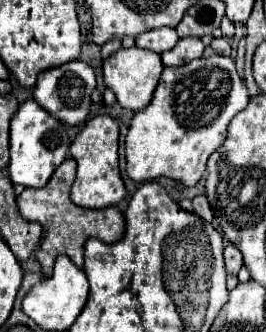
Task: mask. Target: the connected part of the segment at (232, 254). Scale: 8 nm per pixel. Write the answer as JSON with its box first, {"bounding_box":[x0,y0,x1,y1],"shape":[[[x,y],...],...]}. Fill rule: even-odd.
{"bounding_box":[225,245,243,275],"shape":[[[227,245],[225,247],[225,269],[227,269],[227,275],[237,275],[241,267],[243,267],[243,257],[241,257],[239,249],[233,247],[233,245]]]}

